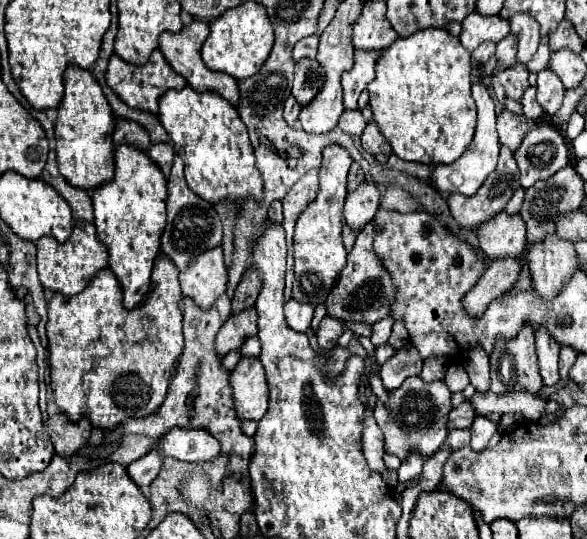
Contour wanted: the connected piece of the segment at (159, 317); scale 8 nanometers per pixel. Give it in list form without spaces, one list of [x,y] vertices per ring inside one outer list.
[[[160,253],[154,261],[152,269],[152,285],[150,295],[136,305],[134,309],[126,309],[122,303],[122,289],[114,273],[106,267],[98,271],[84,291],[78,295],[66,297],[62,293],[54,293],[48,301],[48,351],[50,351],[50,379],[58,407],[78,421],[80,417],[88,417],[88,421],[102,429],[114,429],[118,423],[124,423],[128,417],[142,417],[154,413],[164,397],[170,383],[170,375],[174,371],[174,363],[182,353],[184,337],[182,337],[182,311],[180,311],[180,279],[178,269],[172,265],[164,253]]]

